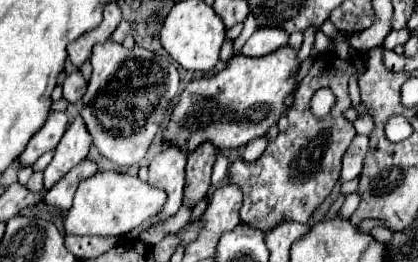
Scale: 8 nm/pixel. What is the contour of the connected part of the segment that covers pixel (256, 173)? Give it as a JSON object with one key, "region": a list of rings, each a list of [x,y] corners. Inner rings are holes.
{"region":[[[325,53],[315,59],[295,91],[293,109],[287,111],[289,127],[281,131],[273,143],[269,143],[265,153],[255,163],[245,163],[239,159],[233,161],[229,167],[229,183],[243,191],[243,207],[239,211],[243,223],[261,229],[263,233],[271,231],[275,223],[283,223],[283,219],[307,223],[313,211],[333,191],[341,173],[341,157],[355,137],[353,125],[343,117],[343,111],[351,107],[347,81],[351,73],[361,75],[365,71],[365,61],[367,53],[355,53],[349,59],[339,59]],[[321,87],[329,87],[337,97],[331,113],[323,119],[311,113],[311,97]]]}

